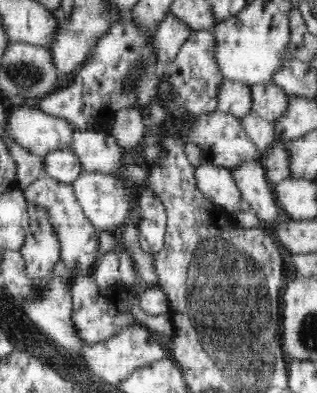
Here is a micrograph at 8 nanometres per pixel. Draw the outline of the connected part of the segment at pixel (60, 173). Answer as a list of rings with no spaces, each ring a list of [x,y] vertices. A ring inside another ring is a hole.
[[[70,148],[49,153],[43,162],[45,163],[44,173],[63,184],[72,185],[82,173],[81,162]]]

